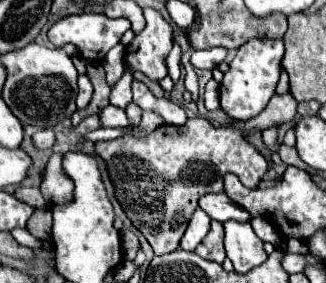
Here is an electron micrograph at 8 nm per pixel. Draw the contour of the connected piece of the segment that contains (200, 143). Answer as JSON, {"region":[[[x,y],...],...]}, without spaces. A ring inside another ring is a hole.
{"region":[[[290,91],[282,95],[276,93],[258,117],[246,123],[236,123],[234,127],[212,127],[210,121],[196,117],[188,119],[188,123],[180,127],[158,127],[144,137],[126,133],[126,157],[122,157],[122,139],[100,141],[94,149],[96,155],[106,161],[116,199],[132,225],[148,239],[156,255],[166,255],[178,247],[190,217],[198,209],[198,199],[206,193],[224,191],[226,173],[238,175],[244,187],[254,189],[268,171],[266,159],[238,129],[268,129],[276,123],[292,121],[296,117],[296,107],[298,101],[290,97]]]}

